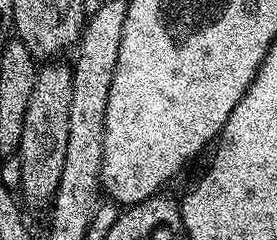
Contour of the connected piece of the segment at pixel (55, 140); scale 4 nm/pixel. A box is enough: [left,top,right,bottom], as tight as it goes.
[17,61,73,211]

